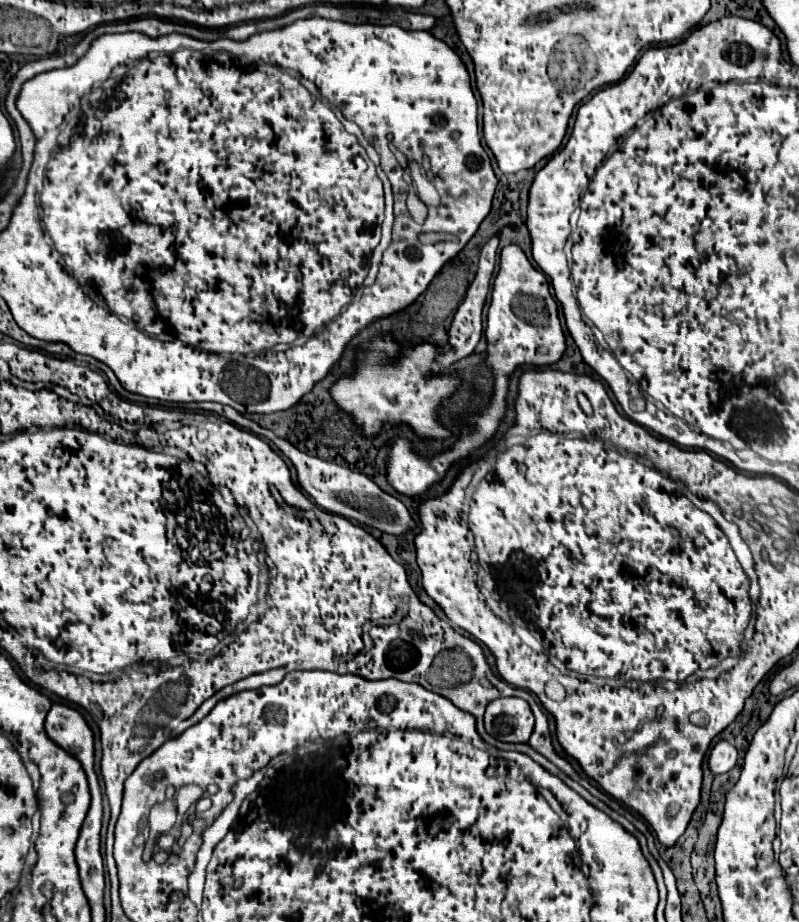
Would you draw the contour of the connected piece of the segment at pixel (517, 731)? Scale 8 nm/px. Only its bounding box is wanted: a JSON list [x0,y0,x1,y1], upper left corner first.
[485,698,533,742]

